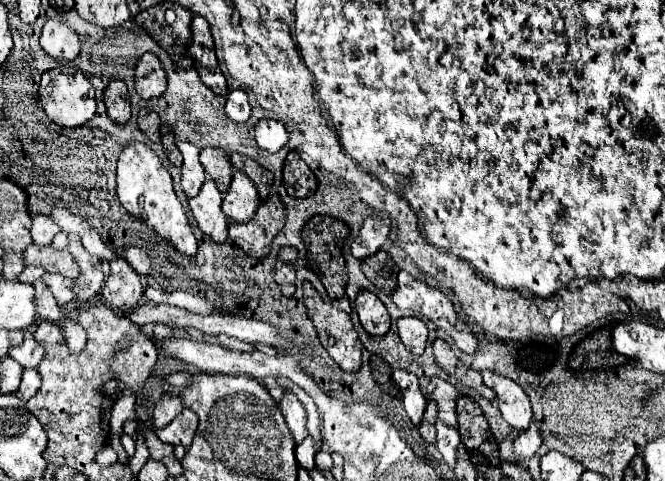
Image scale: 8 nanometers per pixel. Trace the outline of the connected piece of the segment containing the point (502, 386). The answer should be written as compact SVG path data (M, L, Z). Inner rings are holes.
M483 371L481 375L483 375L483 383L497 393L503 419L511 427L525 431L533 419L531 401L527 397L527 393L509 377L503 377L503 375L497 375L491 371Z

